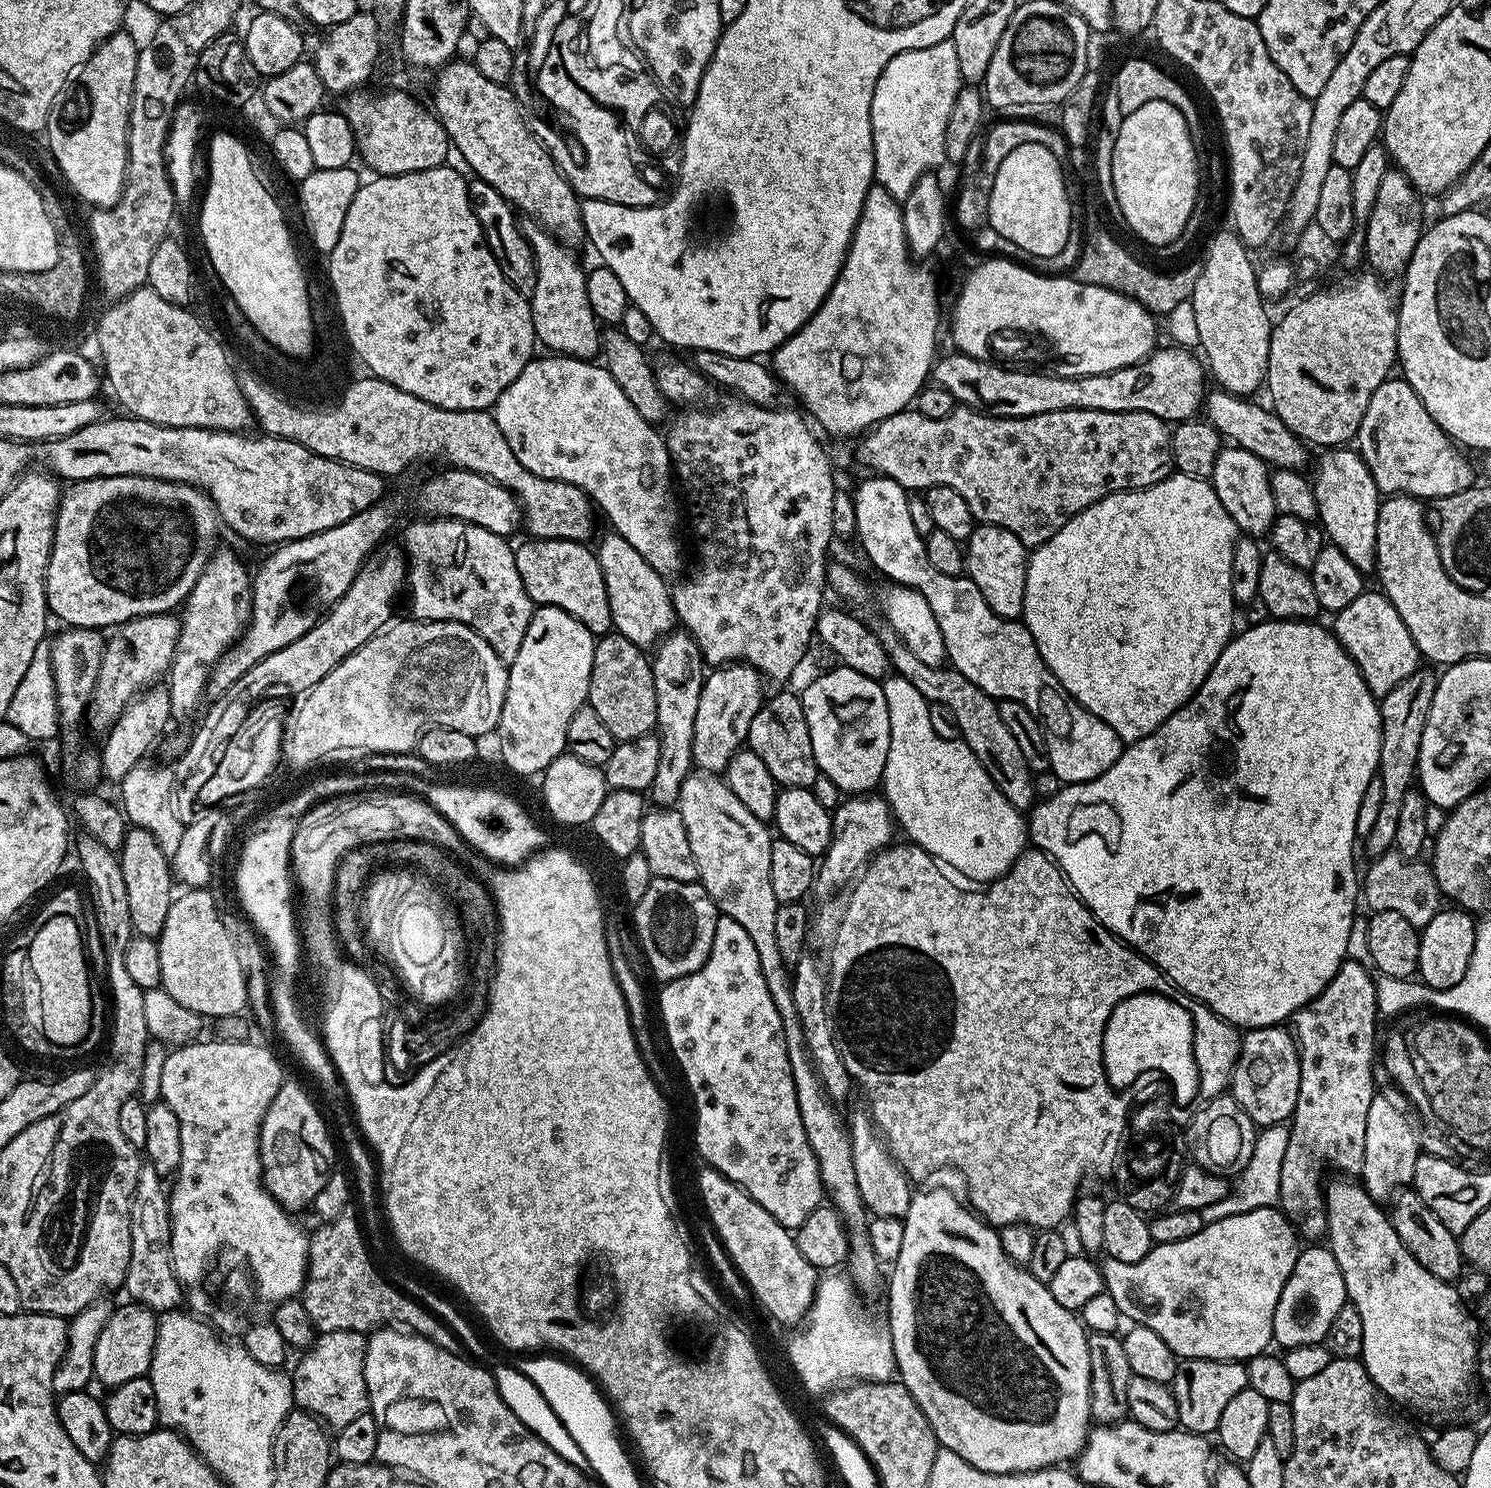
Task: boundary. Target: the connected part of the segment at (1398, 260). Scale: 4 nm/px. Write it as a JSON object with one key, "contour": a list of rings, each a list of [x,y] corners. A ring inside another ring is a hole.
{"contour":[[[1390,170],[1386,178],[1382,178],[1378,199],[1374,201],[1374,210],[1370,210],[1370,218],[1362,232],[1364,256],[1371,271],[1377,274],[1385,274],[1384,272],[1400,274],[1408,267],[1408,259],[1414,254],[1414,246],[1418,246],[1420,233],[1426,227],[1424,208],[1420,205],[1420,200],[1421,193],[1417,192],[1403,172]]]}

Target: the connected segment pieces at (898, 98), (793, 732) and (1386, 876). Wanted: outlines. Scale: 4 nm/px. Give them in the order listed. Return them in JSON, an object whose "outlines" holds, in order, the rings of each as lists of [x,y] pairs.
{"outlines":[[[[951,39],[918,50],[906,50],[882,70],[874,86],[870,122],[874,134],[875,183],[903,201],[914,190],[918,178],[945,163],[944,143],[950,109],[962,87],[958,54]]],[[[780,690],[777,696],[769,695],[760,705],[758,714],[750,722],[746,737],[747,747],[762,758],[766,770],[774,774],[777,785],[784,788],[811,788],[821,770],[814,758],[814,742],[810,742],[810,726],[806,722],[804,707],[794,691]]],[[[1389,850],[1371,861],[1368,873],[1362,876],[1362,900],[1369,904],[1372,912],[1394,910],[1394,914],[1402,914],[1410,926],[1418,930],[1430,922],[1432,913],[1437,911],[1438,889],[1431,867],[1427,863],[1420,864],[1419,859],[1408,860],[1401,852]]]]}

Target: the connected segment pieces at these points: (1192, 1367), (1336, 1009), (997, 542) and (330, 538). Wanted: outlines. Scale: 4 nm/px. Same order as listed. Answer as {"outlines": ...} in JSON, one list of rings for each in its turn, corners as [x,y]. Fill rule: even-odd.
{"outlines":[[[[1181,1359],[1170,1385],[1178,1402],[1179,1427],[1197,1434],[1215,1433],[1218,1418],[1222,1418],[1222,1410],[1226,1410],[1226,1402],[1230,1402],[1234,1394],[1247,1386],[1248,1379],[1243,1363],[1235,1360]]],[[[1345,959],[1332,981],[1294,1017],[1294,1039],[1300,1049],[1300,1089],[1290,1121],[1289,1146],[1282,1159],[1278,1207],[1308,1242],[1319,1241],[1316,1239],[1328,1231],[1320,1163],[1325,1160],[1341,1168],[1341,1173],[1356,1174],[1366,1154],[1366,1114],[1378,1092],[1372,1081],[1372,1063],[1378,1060],[1376,983],[1367,971],[1357,960]]],[[[977,523],[966,542],[966,575],[982,590],[986,606],[1007,620],[1015,620],[1024,615],[1024,595],[1026,594],[1026,570],[1030,552],[1010,530],[993,524]]],[[[381,498],[366,510],[354,514],[346,522],[330,530],[322,530],[313,536],[289,540],[271,549],[264,565],[254,572],[252,582],[252,618],[243,636],[221,656],[208,678],[207,695],[223,697],[247,671],[260,660],[274,654],[280,648],[301,639],[317,624],[318,614],[312,608],[299,608],[292,597],[292,587],[299,576],[304,576],[312,568],[312,604],[321,610],[328,610],[339,602],[347,588],[357,583],[366,558],[371,557],[381,547],[384,535],[396,524],[400,504],[396,500]]]]}

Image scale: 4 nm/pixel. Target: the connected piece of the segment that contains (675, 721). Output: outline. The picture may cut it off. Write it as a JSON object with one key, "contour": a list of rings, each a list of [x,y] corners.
{"contour":[[[673,630],[660,641],[655,649],[656,656],[651,657],[654,674],[654,690],[656,691],[656,728],[660,738],[658,754],[658,770],[654,773],[654,782],[650,789],[650,800],[656,806],[672,806],[679,801],[682,782],[693,771],[692,756],[696,754],[696,719],[698,718],[698,698],[704,689],[706,665],[696,639],[684,630]]]}

